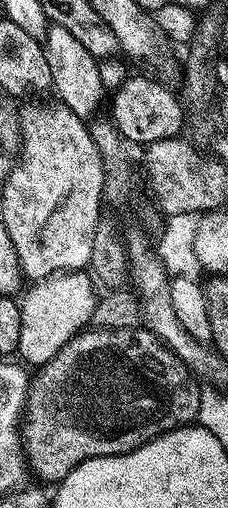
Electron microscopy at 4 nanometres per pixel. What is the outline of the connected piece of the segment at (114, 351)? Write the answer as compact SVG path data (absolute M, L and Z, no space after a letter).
M84 328L75 333L51 360L43 366L38 367L30 379L27 391L27 405L21 419L21 441L27 465L34 473L36 470L45 481L58 484L63 481L65 476L69 476L69 472L73 472L73 468L77 468L85 460L104 458L105 456L113 456L114 454L128 454L137 448L141 448L141 444L153 440L165 432L175 430L178 426L192 425L199 417L200 393L200 383L197 381L195 375L192 374L191 369L172 350L168 350L159 339L154 338L145 328Z

